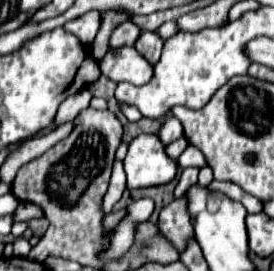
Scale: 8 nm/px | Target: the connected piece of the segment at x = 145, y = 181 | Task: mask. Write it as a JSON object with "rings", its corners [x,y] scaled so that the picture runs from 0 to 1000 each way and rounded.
{"rings":[[[518,491],[482,513],[467,572],[453,579],[453,624],[467,697],[526,697],[620,675],[650,646],[657,609],[613,579],[577,491]]]}

